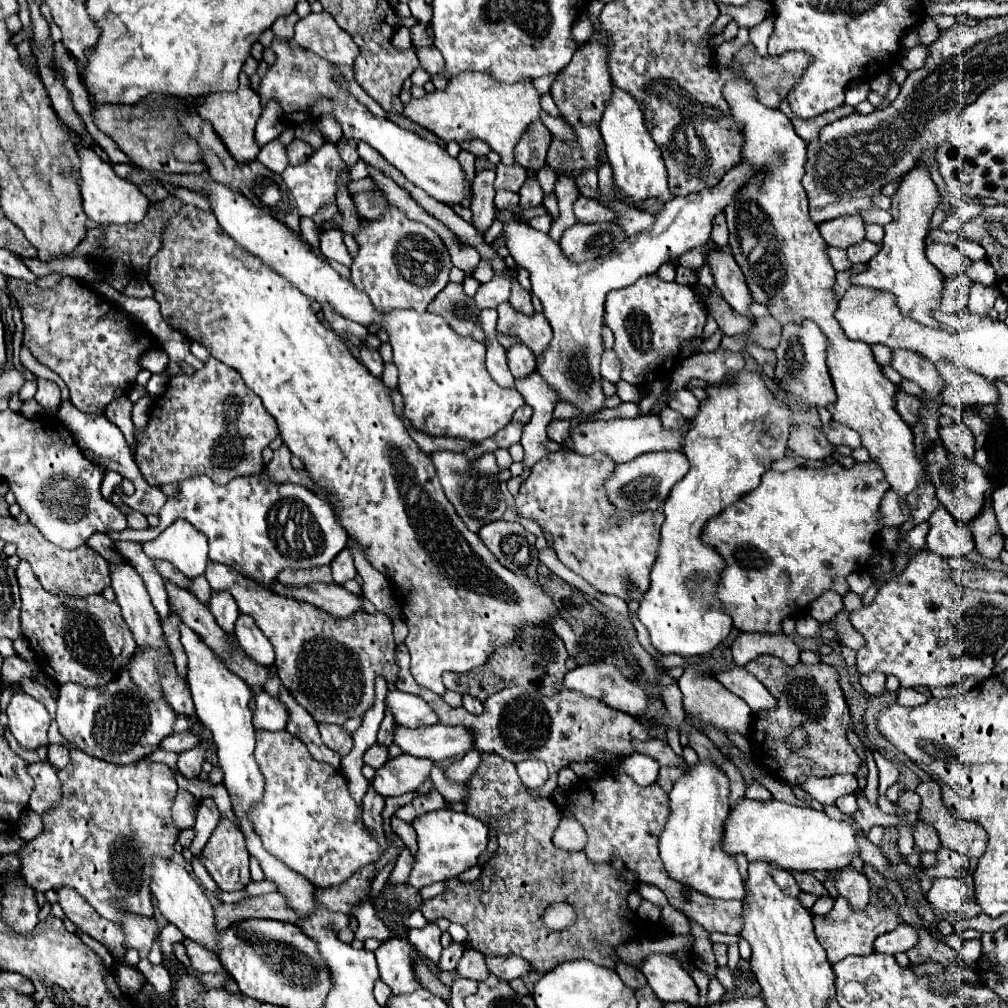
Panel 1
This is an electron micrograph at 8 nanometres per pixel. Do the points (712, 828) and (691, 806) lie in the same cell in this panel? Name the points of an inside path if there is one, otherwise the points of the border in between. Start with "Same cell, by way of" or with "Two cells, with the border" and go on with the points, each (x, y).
Same cell, by way of (702, 817)

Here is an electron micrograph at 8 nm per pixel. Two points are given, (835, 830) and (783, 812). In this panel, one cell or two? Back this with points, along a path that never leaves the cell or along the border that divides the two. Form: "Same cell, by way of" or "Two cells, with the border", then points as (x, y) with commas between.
Same cell, by way of (807, 834)

